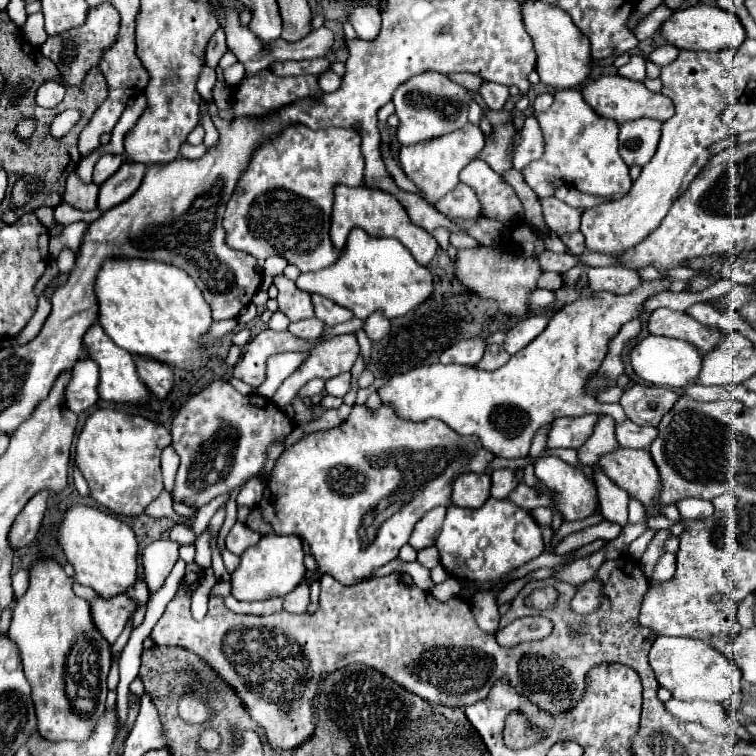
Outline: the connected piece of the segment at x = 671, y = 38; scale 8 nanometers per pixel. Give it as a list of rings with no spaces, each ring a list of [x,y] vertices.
[[[698,3],[688,9],[678,9],[666,19],[660,27],[660,35],[666,43],[678,49],[692,49],[692,51],[718,51],[718,49],[738,49],[746,39],[744,27],[734,13],[726,13],[720,7],[712,7],[706,3]]]

